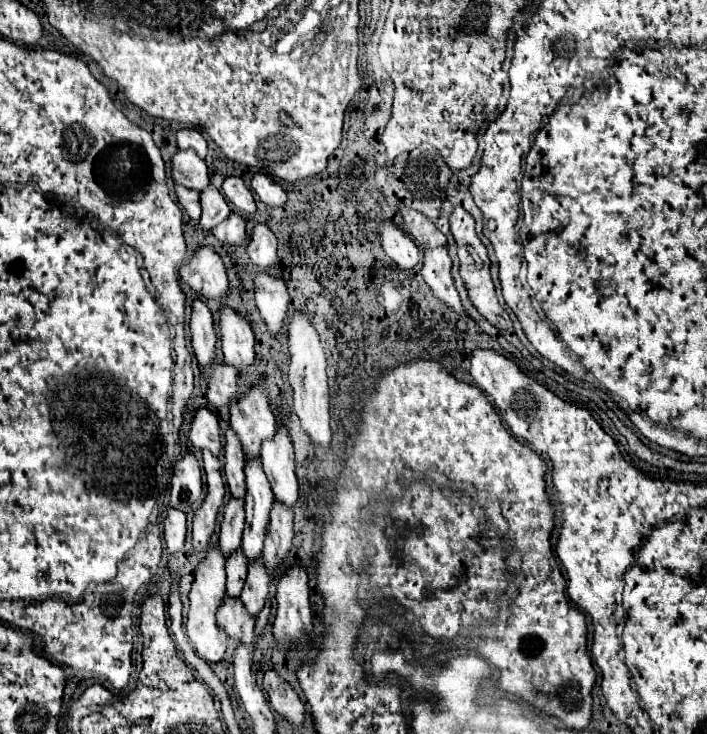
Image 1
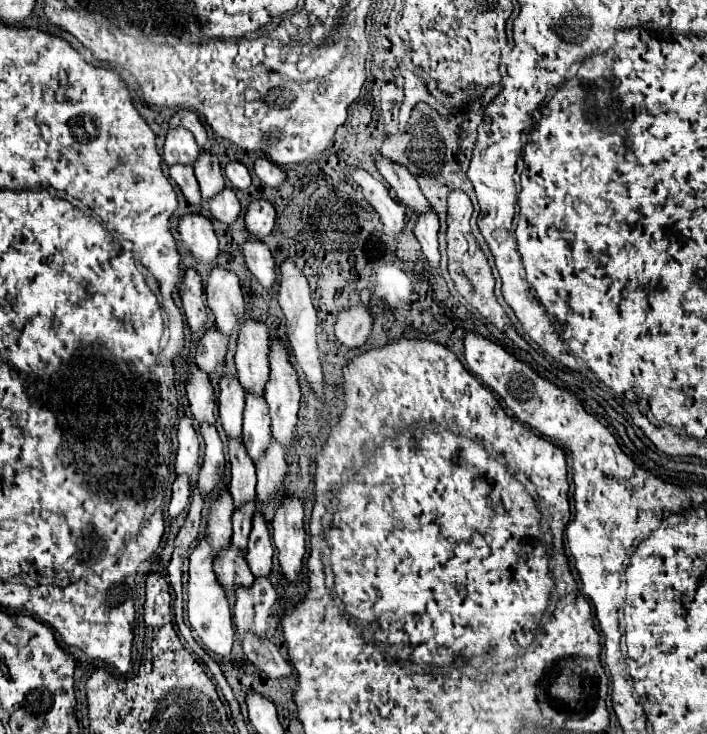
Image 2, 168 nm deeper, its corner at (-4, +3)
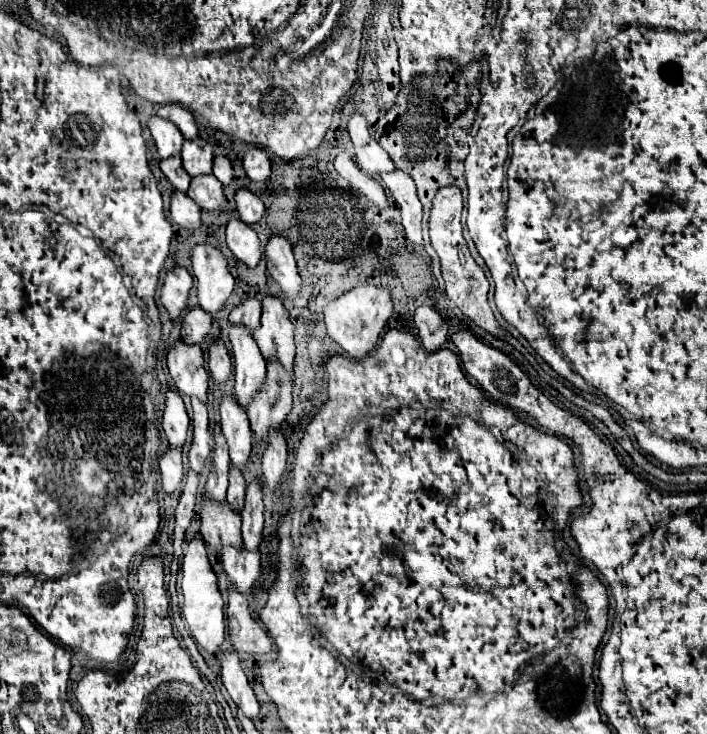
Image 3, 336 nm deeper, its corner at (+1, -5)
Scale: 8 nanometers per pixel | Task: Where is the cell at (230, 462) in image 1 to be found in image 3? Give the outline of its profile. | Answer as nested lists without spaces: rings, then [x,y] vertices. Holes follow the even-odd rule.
[[[217,338],[211,346],[209,346],[209,370],[213,380],[217,382],[225,382],[229,378],[231,372],[231,356],[223,344],[221,338]]]

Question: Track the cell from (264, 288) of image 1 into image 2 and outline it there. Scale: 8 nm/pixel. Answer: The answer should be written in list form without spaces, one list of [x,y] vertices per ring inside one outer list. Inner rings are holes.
[[[246,240],[244,244],[244,256],[248,270],[256,276],[256,280],[262,284],[262,288],[274,288],[276,282],[276,262],[260,240]]]

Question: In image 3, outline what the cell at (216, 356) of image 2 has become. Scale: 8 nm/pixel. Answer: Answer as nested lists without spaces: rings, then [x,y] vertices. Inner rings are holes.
[[[201,306],[191,308],[183,314],[181,320],[181,338],[187,344],[201,344],[203,338],[211,330],[211,314],[207,314]]]

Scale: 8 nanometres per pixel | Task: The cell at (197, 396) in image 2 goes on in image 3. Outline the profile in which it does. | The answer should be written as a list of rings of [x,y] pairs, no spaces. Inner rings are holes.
[[[177,340],[167,352],[167,368],[181,394],[197,396],[201,402],[207,400],[209,376],[201,346],[187,346],[183,340]]]

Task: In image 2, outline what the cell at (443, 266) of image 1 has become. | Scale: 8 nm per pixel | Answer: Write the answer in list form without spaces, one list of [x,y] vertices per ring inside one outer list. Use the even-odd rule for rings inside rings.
[[[428,212],[416,220],[414,234],[422,246],[422,252],[428,260],[428,264],[436,270],[440,266],[440,250],[438,250],[438,216],[436,212]]]

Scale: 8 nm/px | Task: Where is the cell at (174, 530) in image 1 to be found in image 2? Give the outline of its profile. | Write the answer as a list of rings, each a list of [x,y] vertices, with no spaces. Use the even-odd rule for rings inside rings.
[[[178,476],[174,486],[172,486],[172,500],[170,500],[170,506],[168,506],[170,518],[178,518],[182,514],[182,510],[188,506],[188,502],[190,502],[190,484],[188,484],[188,478]]]

